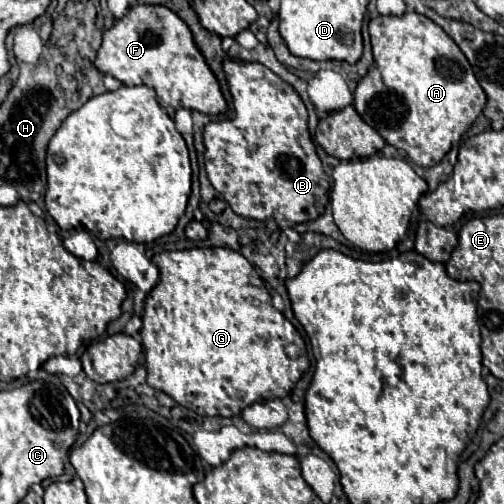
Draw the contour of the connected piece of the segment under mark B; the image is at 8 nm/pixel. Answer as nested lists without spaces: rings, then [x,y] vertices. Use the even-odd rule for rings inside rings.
[[[227,58],[223,62],[223,70],[227,74],[231,94],[233,94],[235,118],[211,122],[205,126],[205,132],[203,132],[205,170],[207,170],[209,182],[219,194],[223,194],[227,204],[231,204],[233,212],[243,218],[255,218],[255,220],[275,218],[281,230],[285,230],[285,222],[299,224],[299,222],[317,220],[329,204],[331,178],[325,174],[323,164],[311,142],[311,136],[307,130],[307,110],[303,100],[299,98],[299,94],[293,90],[291,84],[283,82],[263,64],[257,64],[257,62],[245,64],[245,62]]]

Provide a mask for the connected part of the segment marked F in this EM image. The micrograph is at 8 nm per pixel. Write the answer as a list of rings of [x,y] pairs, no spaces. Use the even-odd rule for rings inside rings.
[[[159,4],[133,6],[121,20],[115,20],[115,24],[103,32],[95,66],[99,72],[111,74],[125,86],[151,86],[163,108],[187,108],[209,116],[227,112],[221,86],[199,48],[195,48],[191,30],[179,20],[179,16],[175,16],[175,12]]]

